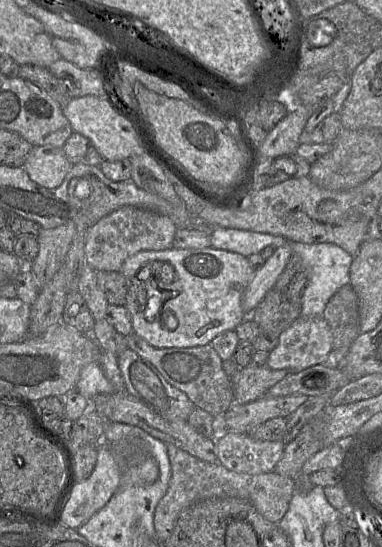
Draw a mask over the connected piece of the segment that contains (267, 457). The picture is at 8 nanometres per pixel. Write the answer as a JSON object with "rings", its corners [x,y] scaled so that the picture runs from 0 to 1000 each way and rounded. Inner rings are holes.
{"rings":[[[586,786],[563,801],[571,846],[602,861],[654,868],[717,859],[738,835],[741,806],[681,806],[647,792]]]}

